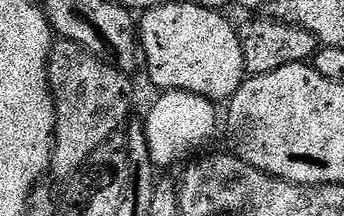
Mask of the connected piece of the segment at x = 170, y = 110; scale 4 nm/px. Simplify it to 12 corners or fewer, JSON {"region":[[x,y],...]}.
{"region":[[166,91],[143,127],[152,165],[190,161],[215,132],[214,103]]}

